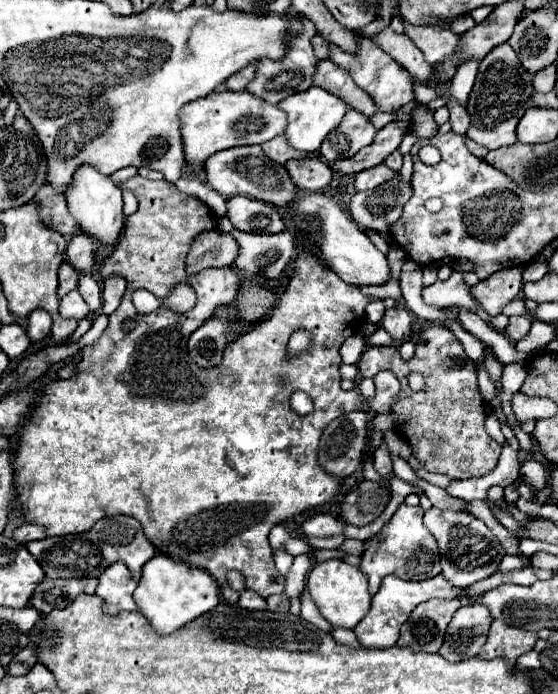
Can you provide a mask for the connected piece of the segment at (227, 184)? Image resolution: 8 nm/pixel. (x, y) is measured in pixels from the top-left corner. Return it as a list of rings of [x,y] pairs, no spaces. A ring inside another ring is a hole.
[[[241,146],[215,152],[205,160],[205,174],[211,188],[217,190],[223,198],[241,194],[275,206],[287,206],[295,200],[297,192],[293,182],[289,182],[287,178],[287,170],[283,166],[277,166],[275,162],[269,162],[269,158],[265,158],[265,154],[261,152],[261,146]]]

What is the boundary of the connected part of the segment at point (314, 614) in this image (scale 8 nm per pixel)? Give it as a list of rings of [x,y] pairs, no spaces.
[[[303,596],[301,598],[301,618],[307,620],[307,622],[311,622],[311,624],[315,624],[315,626],[319,626],[323,632],[331,630],[331,624],[321,616],[321,612],[315,606],[315,602],[313,602],[311,596]]]

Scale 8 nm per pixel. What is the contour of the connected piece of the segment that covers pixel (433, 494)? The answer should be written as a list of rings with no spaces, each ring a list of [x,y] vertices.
[[[417,476],[417,480],[415,480],[413,484],[415,484],[415,486],[419,486],[419,488],[427,494],[427,498],[431,500],[431,504],[433,504],[435,508],[441,508],[441,510],[463,510],[463,506],[465,506],[465,502],[463,502],[463,500],[451,498],[443,488],[433,486],[433,484],[425,482],[425,480],[421,480],[419,476]]]

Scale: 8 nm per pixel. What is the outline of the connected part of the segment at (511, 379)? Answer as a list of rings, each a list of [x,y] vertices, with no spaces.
[[[519,362],[507,364],[503,368],[503,412],[505,412],[507,420],[509,420],[509,424],[517,424],[517,420],[513,418],[513,412],[509,410],[509,394],[519,392],[525,376],[527,376],[527,370]]]

